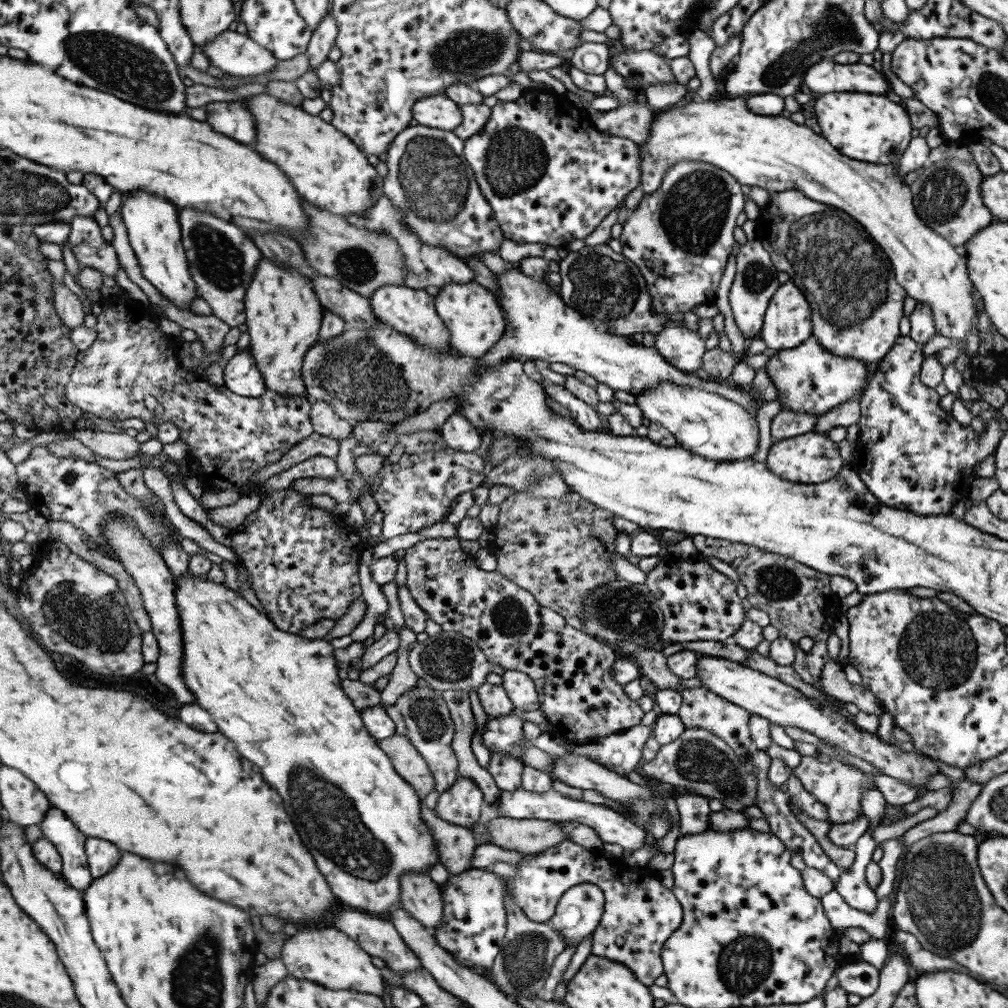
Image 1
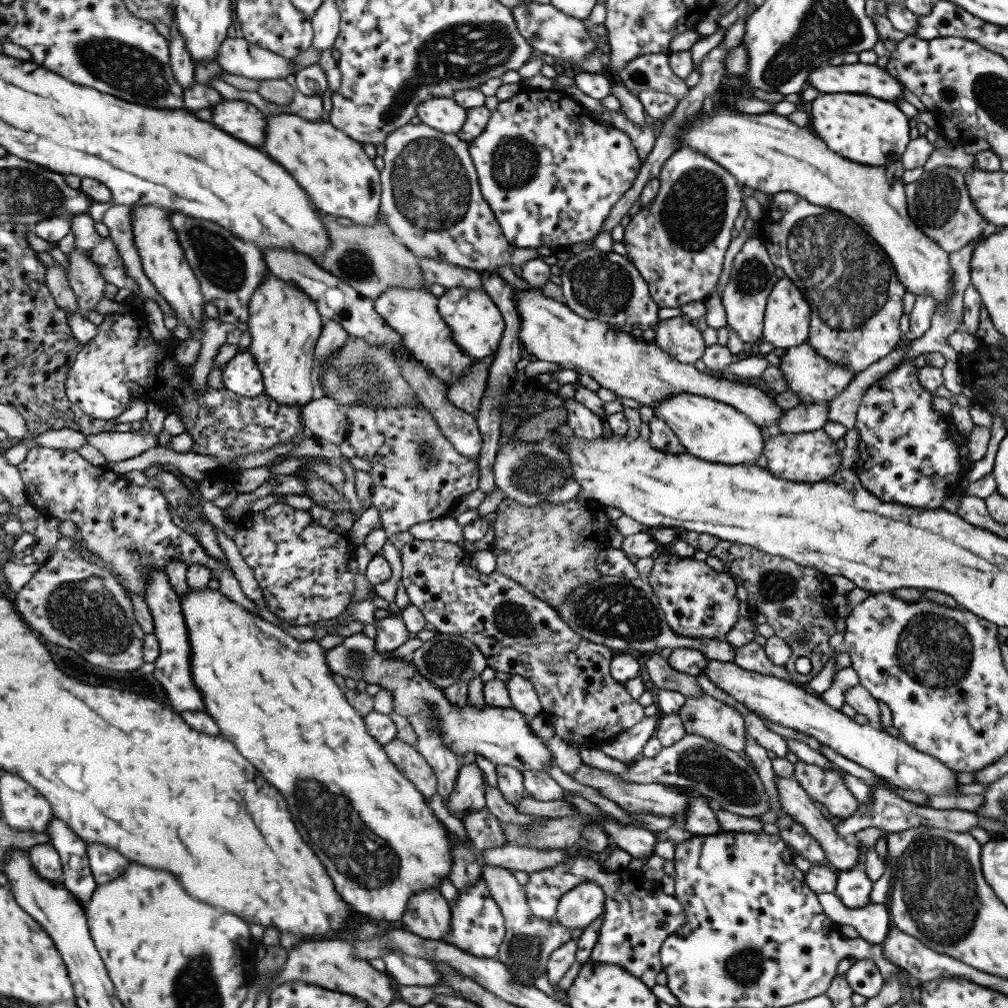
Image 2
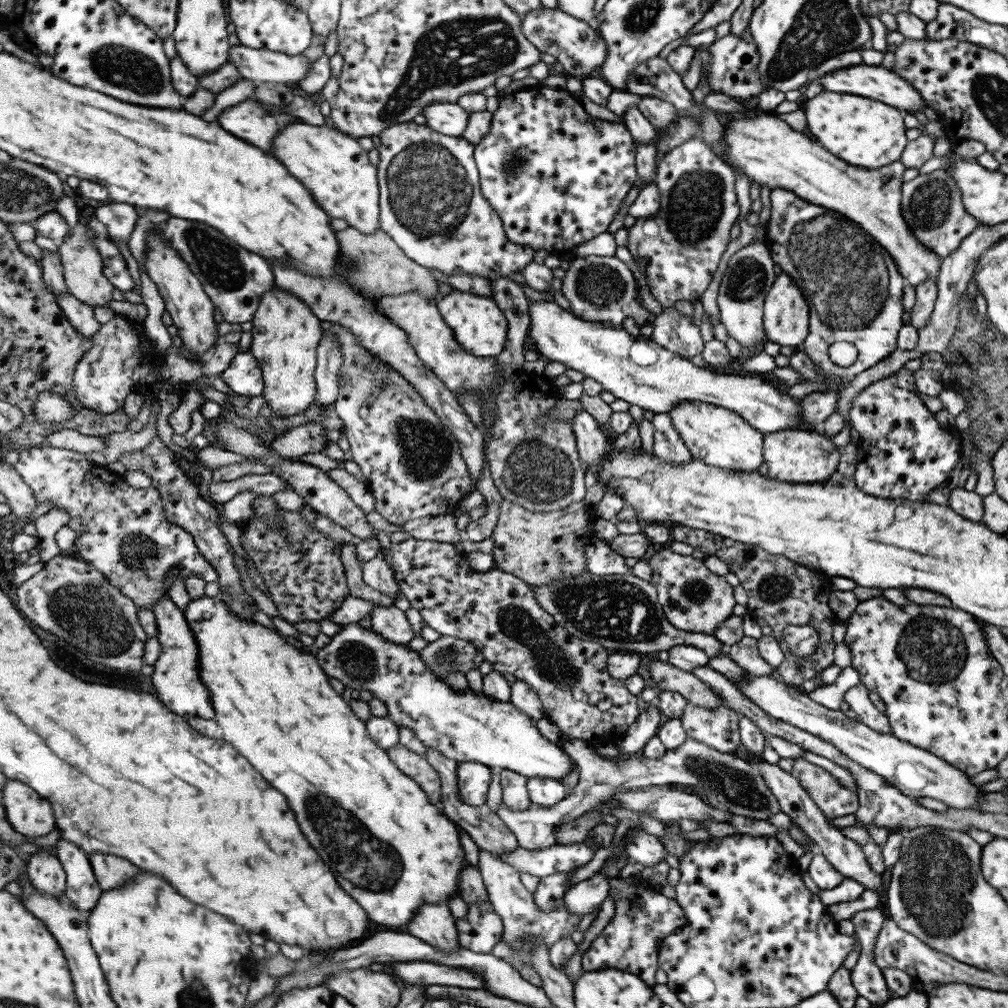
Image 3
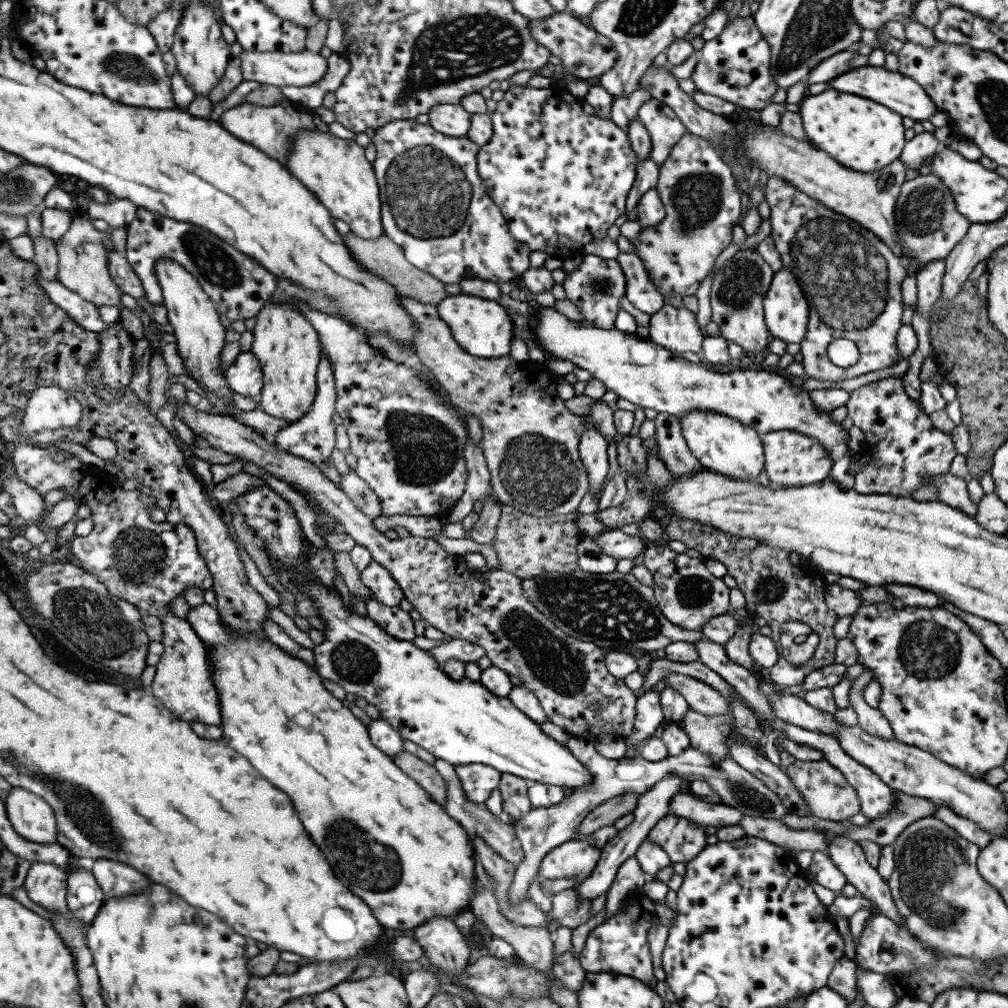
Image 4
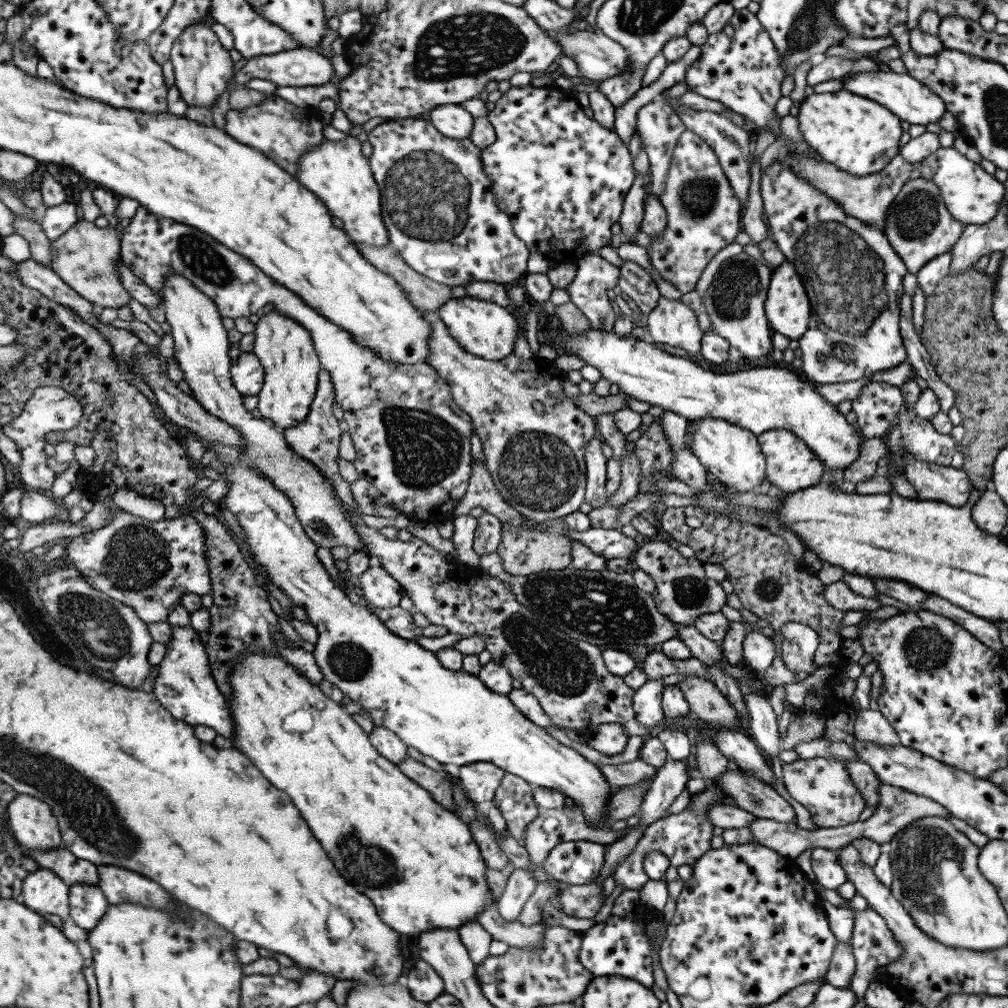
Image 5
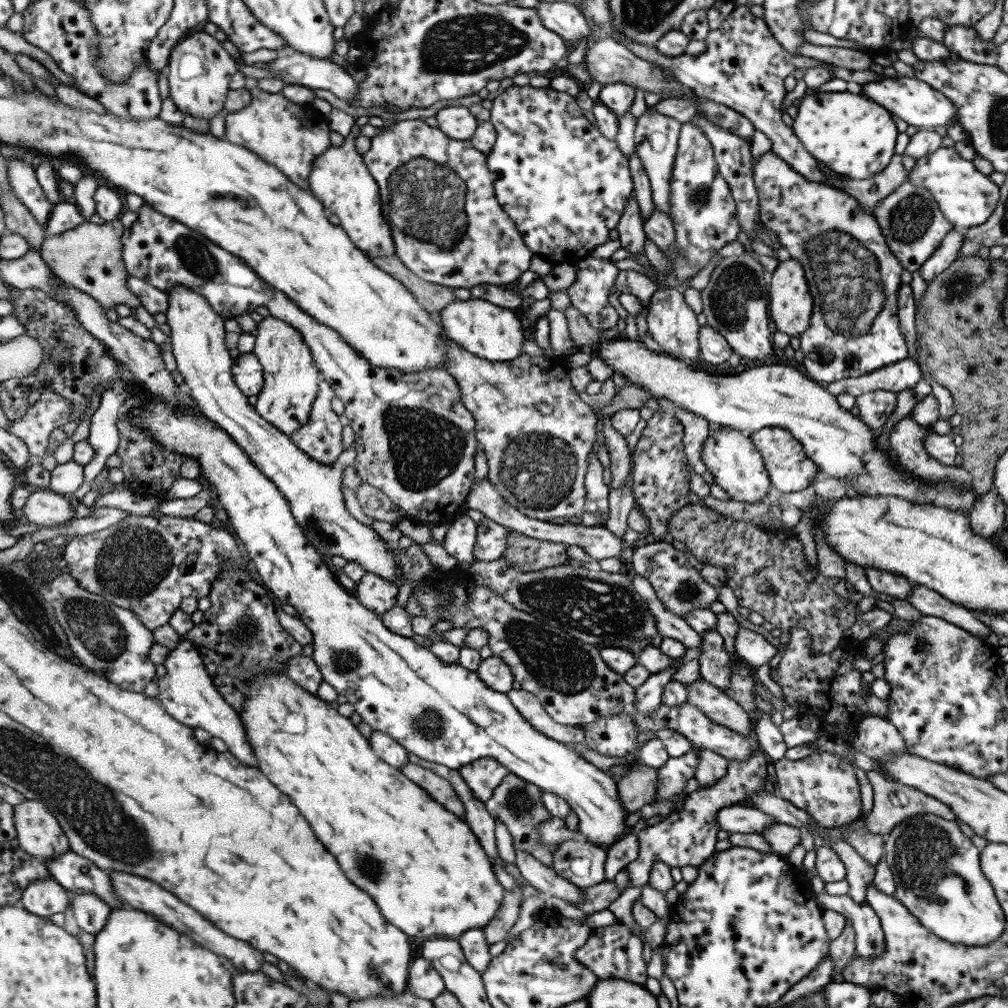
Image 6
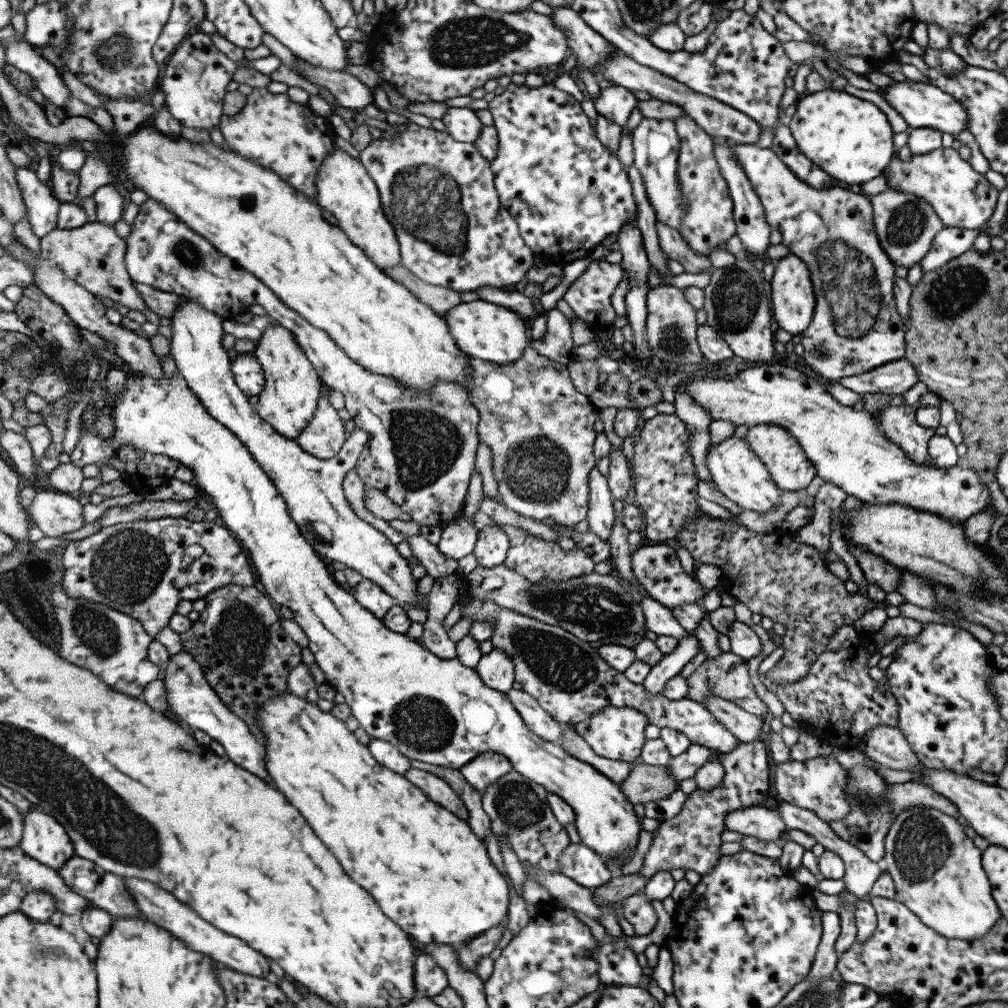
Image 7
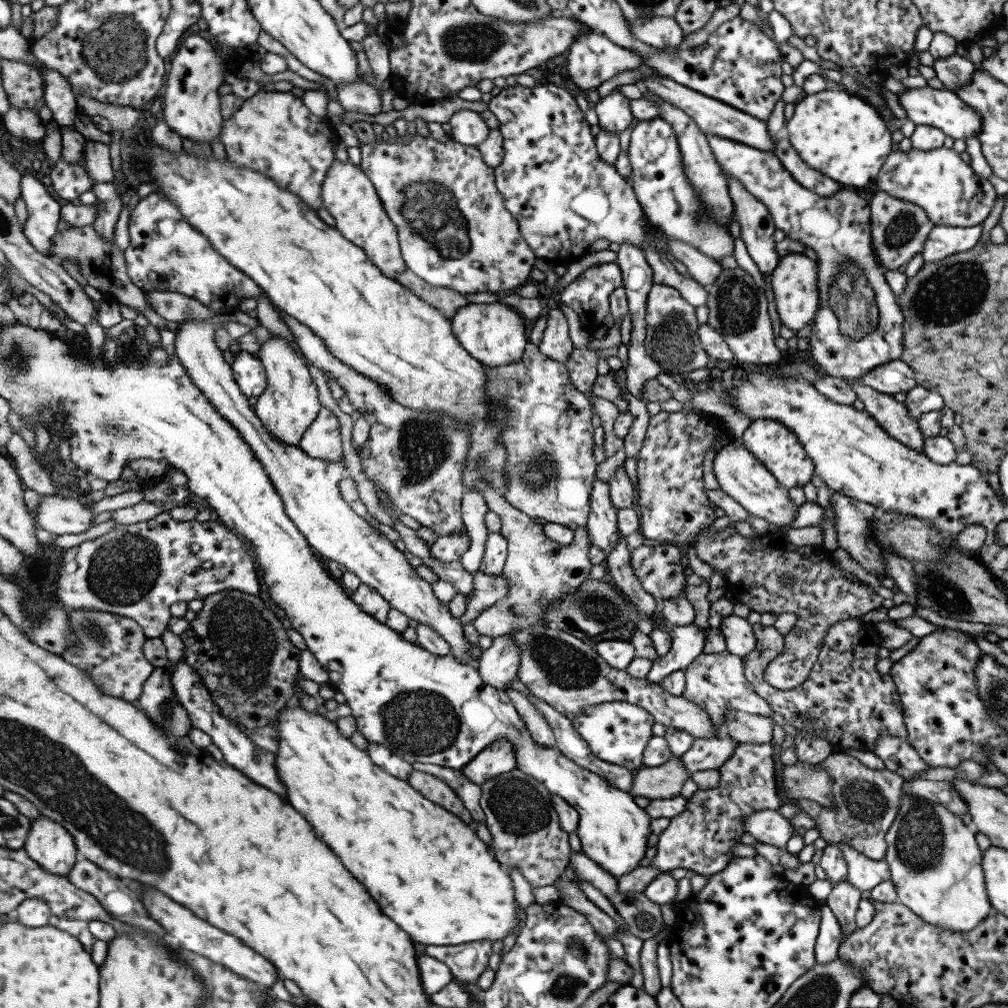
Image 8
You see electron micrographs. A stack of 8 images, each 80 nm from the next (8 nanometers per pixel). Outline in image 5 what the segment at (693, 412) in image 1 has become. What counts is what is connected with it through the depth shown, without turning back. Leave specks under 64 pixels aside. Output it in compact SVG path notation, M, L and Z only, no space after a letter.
M696 418L692 421L696 424L692 430L691 452L715 482L725 487L735 487L737 493L749 492L761 484L764 456L755 434L716 418Z

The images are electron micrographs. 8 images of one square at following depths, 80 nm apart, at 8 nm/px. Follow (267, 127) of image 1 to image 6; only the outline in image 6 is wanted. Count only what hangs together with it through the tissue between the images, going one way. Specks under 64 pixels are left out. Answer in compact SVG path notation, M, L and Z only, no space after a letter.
M355 123L353 132L349 136L344 137L341 145L332 146L314 162L310 176L310 190L322 200L328 212L339 218L340 225L360 250L365 251L370 256L395 256L397 251L395 248L394 234L384 214L379 183L375 180L374 175L371 174L363 155L359 154L357 148L355 148L355 137L359 135L358 128Z

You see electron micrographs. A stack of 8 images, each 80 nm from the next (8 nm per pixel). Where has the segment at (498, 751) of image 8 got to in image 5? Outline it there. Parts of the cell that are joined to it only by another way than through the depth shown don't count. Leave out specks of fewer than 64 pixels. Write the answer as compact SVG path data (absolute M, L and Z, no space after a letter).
M475 762L457 770L457 778L466 798L482 807L494 797L503 775L501 768L489 762Z

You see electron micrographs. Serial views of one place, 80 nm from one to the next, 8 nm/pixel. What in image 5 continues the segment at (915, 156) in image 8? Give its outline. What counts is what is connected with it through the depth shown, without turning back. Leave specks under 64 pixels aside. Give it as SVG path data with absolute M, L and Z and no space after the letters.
M939 147L919 162L917 170L919 178L930 180L938 188L941 201L953 221L963 226L981 225L997 214L997 207L1001 204L1004 193L1003 183L997 181L993 174L987 174L978 163L967 160L953 147Z

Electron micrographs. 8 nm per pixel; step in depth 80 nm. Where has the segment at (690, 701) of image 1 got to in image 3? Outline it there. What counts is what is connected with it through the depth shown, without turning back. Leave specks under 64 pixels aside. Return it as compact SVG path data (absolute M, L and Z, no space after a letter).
M686 703L678 719L685 735L721 753L740 751L739 714L726 706L711 710Z

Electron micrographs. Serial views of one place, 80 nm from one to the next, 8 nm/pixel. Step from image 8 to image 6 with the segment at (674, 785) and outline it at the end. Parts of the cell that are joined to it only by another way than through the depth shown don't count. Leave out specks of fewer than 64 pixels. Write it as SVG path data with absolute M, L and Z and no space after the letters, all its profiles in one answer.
M635 763L633 769L617 780L616 789L627 815L637 811L643 804L654 800L656 776L655 769Z

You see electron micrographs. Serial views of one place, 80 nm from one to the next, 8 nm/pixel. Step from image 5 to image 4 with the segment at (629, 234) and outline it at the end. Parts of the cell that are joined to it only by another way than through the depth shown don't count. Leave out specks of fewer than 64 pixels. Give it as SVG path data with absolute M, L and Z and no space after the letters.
M650 156L637 160L634 181L625 199L624 214L627 215L627 221L637 220L635 205L637 205L637 201L644 195L645 191L654 188L658 174L658 167L655 166L655 162L651 160Z

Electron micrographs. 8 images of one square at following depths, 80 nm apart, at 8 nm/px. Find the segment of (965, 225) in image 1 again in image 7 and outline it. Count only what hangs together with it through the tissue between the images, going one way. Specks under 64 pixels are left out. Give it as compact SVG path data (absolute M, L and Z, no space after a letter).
M887 189L870 196L874 232L883 253L893 262L893 265L911 268L913 264L920 264L921 258L929 250L931 240L944 227L935 215L933 208L922 198L917 198L910 192Z

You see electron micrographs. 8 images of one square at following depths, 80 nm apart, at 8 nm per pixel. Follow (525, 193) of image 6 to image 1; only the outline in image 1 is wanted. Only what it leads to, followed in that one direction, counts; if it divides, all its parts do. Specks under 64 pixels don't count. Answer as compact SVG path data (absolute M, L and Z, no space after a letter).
M529 88L511 102L497 102L485 124L467 139L467 158L475 166L478 186L487 194L494 218L505 240L520 244L541 243L551 247L583 239L595 231L609 212L640 182L638 148L628 138L597 130L584 109L567 101L564 93Z

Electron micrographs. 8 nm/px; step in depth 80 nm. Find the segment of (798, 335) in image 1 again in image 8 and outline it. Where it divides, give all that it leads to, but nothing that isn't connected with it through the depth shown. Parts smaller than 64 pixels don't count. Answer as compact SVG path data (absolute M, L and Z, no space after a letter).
M788 253L778 259L771 277L771 289L773 293L776 312L781 326L794 332L802 329L814 318L818 307L817 290L817 266L812 256L799 253Z

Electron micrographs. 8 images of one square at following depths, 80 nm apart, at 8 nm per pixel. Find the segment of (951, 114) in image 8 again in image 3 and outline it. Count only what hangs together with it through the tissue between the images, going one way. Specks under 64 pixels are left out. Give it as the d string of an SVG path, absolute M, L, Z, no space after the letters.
M861 62L857 66L849 66L849 68L840 68L839 70L828 72L817 79L819 84L823 86L822 90L867 96L871 100L879 100L879 102L883 102L887 106L892 106L903 114L912 110L921 111L924 104L920 94L904 78L881 65L865 65Z

